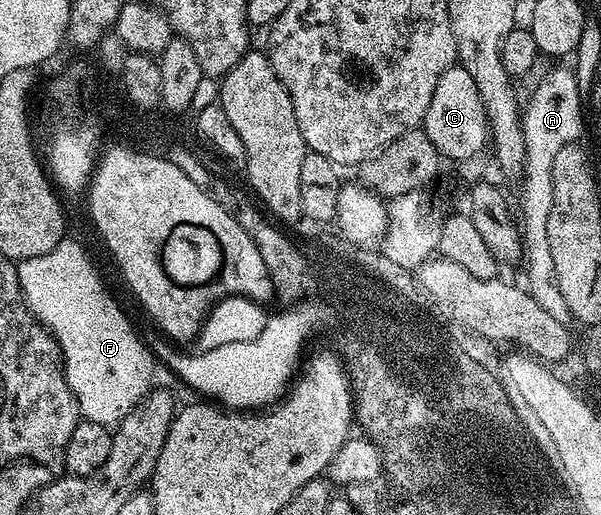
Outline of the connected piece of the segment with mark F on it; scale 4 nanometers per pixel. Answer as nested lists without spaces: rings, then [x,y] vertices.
[[[67,241],[60,243],[54,251],[50,251],[46,255],[38,255],[35,258],[29,258],[27,261],[17,262],[18,266],[18,282],[22,288],[22,295],[26,298],[26,303],[30,307],[30,312],[34,314],[35,319],[40,322],[46,332],[52,334],[53,337],[58,341],[58,346],[62,348],[62,365],[66,368],[66,378],[68,379],[68,387],[76,395],[78,400],[78,411],[79,414],[85,420],[91,421],[92,423],[100,423],[107,427],[117,426],[119,421],[124,420],[131,411],[134,410],[134,406],[150,392],[152,388],[152,382],[154,373],[152,371],[154,365],[156,366],[156,357],[153,352],[150,353],[146,348],[148,347],[147,342],[135,341],[134,335],[130,333],[130,329],[127,329],[126,322],[122,319],[122,314],[118,313],[118,310],[114,308],[114,305],[107,301],[106,294],[102,293],[102,288],[99,288],[98,281],[95,280],[94,272],[91,272],[90,266],[86,264],[86,259],[82,257],[82,253],[79,252],[76,245],[69,245]]]

